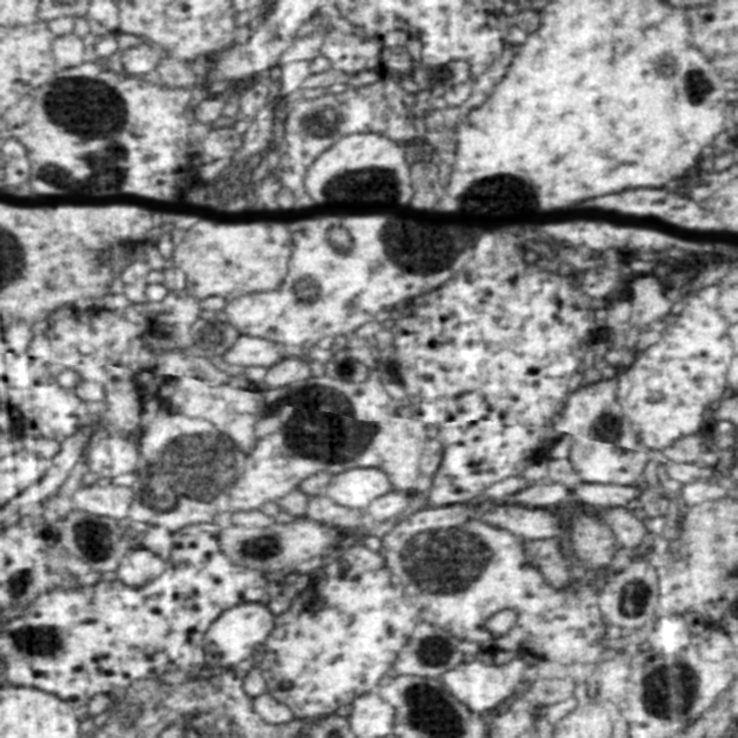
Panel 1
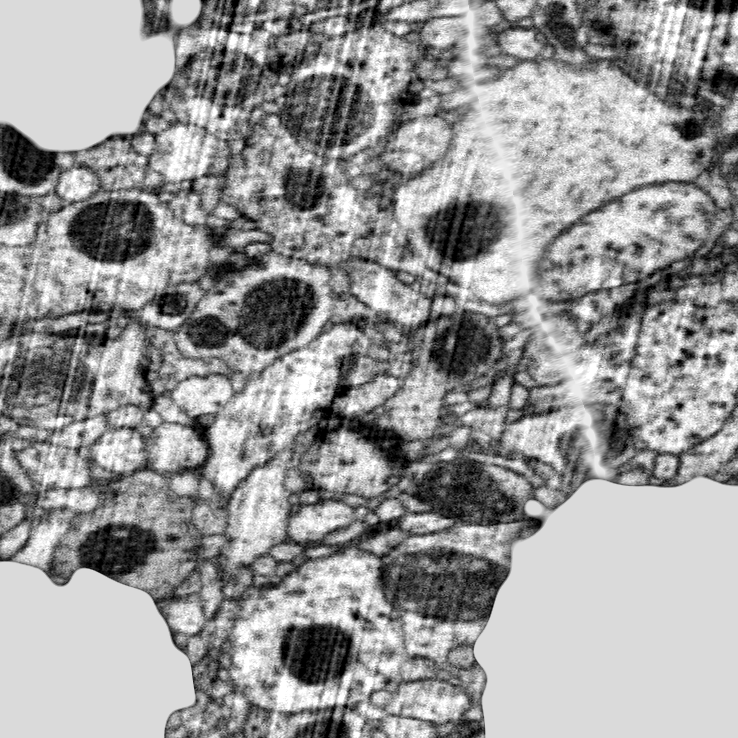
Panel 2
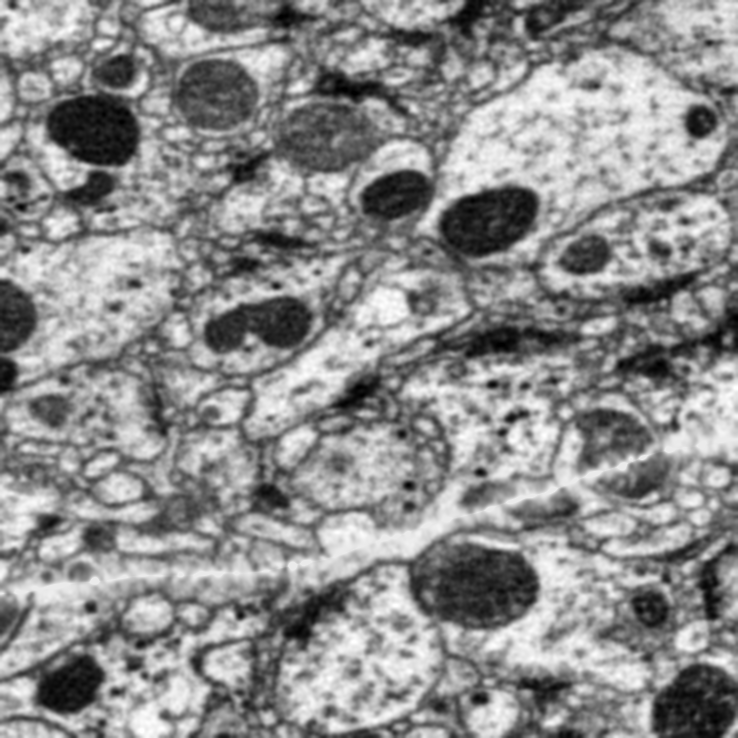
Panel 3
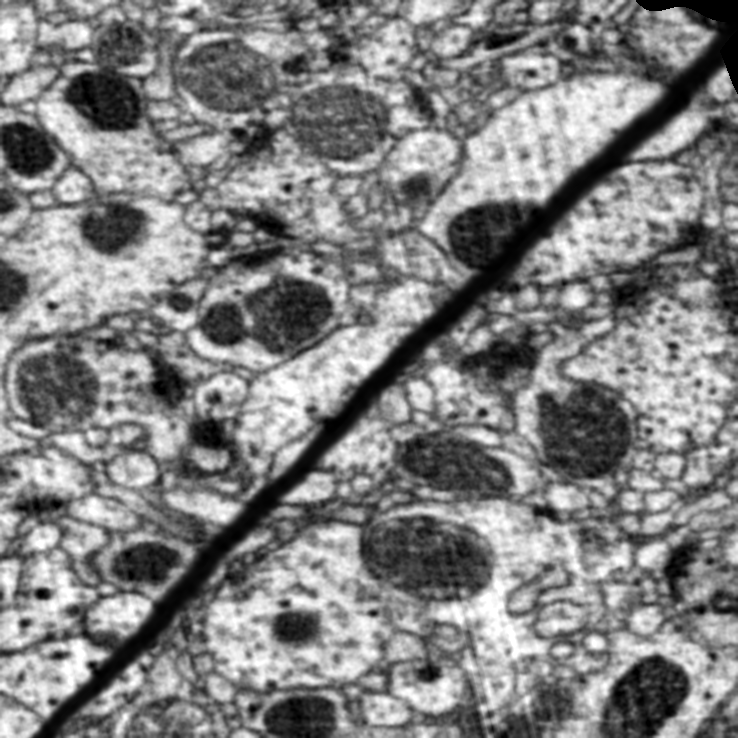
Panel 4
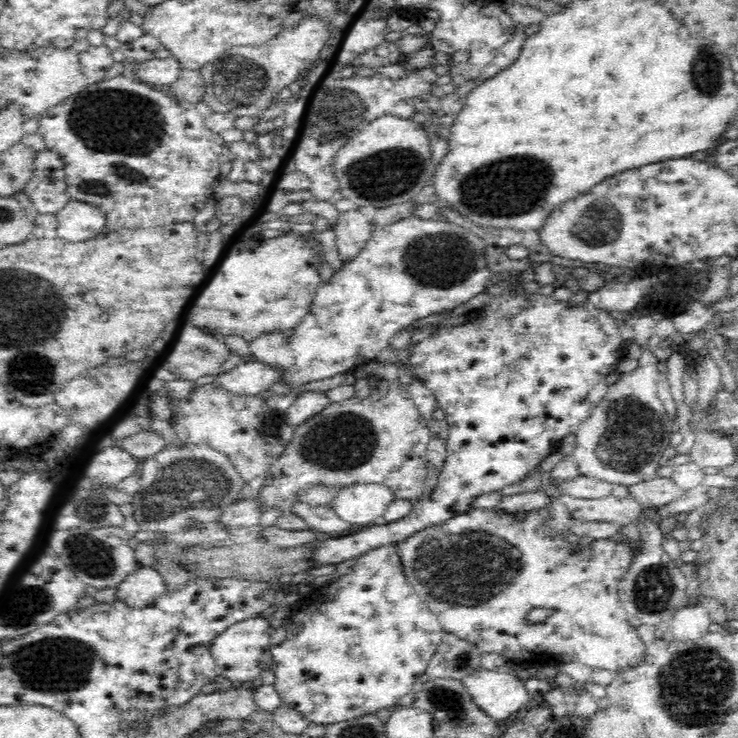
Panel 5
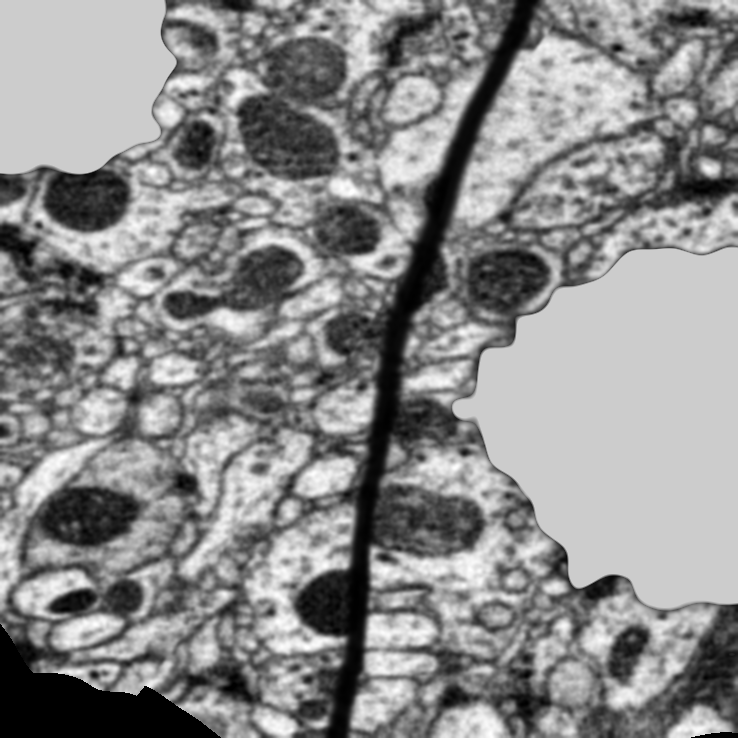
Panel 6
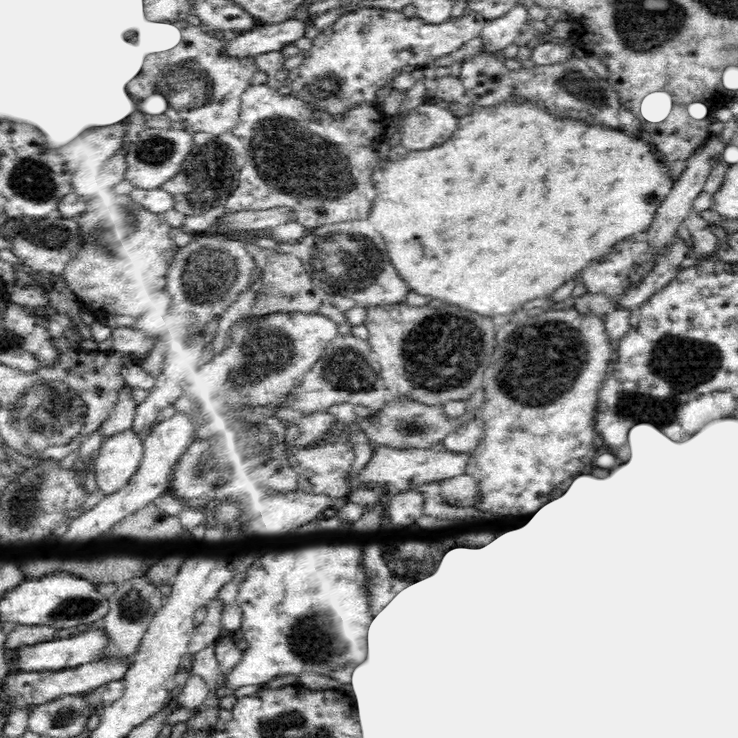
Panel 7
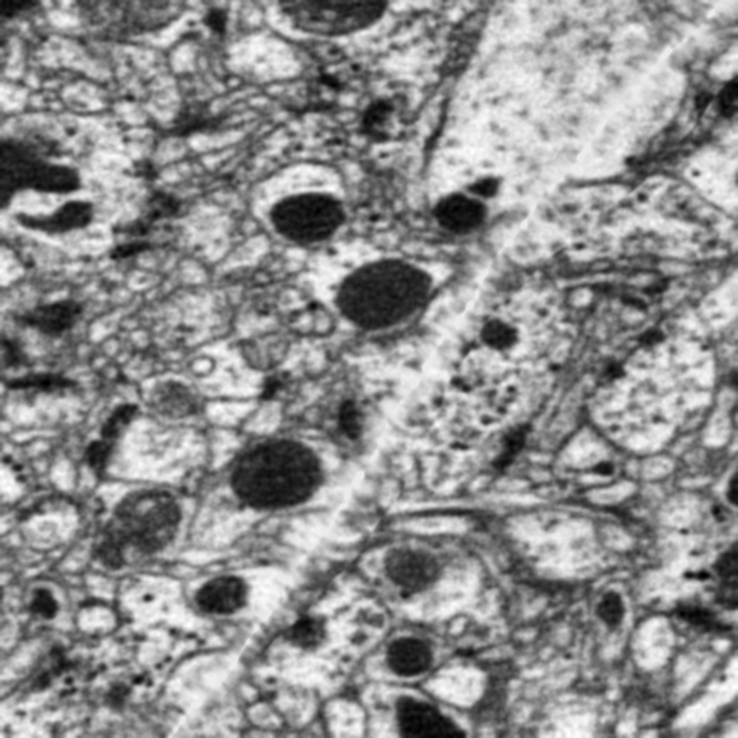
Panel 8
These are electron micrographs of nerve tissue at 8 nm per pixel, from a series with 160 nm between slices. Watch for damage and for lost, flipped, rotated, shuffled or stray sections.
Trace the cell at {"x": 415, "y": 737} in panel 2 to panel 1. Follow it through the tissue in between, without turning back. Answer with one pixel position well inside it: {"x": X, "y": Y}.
{"x": 371, "y": 718}

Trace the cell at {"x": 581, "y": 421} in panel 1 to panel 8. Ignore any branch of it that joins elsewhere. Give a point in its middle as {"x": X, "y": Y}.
{"x": 587, "y": 461}

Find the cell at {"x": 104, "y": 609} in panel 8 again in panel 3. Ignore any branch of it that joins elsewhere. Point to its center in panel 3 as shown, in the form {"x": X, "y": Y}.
{"x": 154, "y": 616}

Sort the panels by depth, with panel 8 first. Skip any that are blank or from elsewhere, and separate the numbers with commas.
8, 1, 5, 3, 4, 2, 6, 7

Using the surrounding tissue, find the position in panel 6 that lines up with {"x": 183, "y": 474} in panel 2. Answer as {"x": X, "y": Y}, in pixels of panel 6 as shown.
{"x": 169, "y": 441}

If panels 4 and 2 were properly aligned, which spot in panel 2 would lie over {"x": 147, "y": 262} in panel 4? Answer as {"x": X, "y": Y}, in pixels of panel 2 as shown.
{"x": 142, "y": 261}

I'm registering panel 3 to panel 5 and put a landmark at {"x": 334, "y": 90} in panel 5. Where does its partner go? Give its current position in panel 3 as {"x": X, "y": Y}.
{"x": 334, "y": 113}

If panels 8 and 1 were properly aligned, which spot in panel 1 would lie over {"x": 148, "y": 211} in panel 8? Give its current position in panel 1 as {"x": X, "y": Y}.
{"x": 194, "y": 179}

